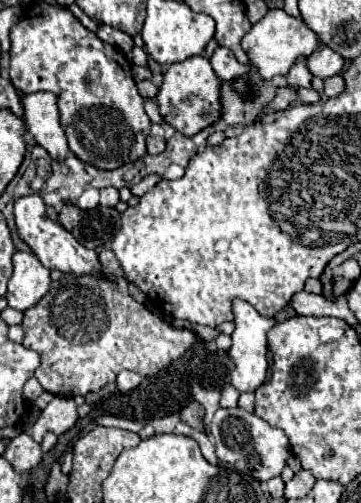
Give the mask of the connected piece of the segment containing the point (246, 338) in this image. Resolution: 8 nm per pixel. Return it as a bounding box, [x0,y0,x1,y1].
[228,300,276,392]

